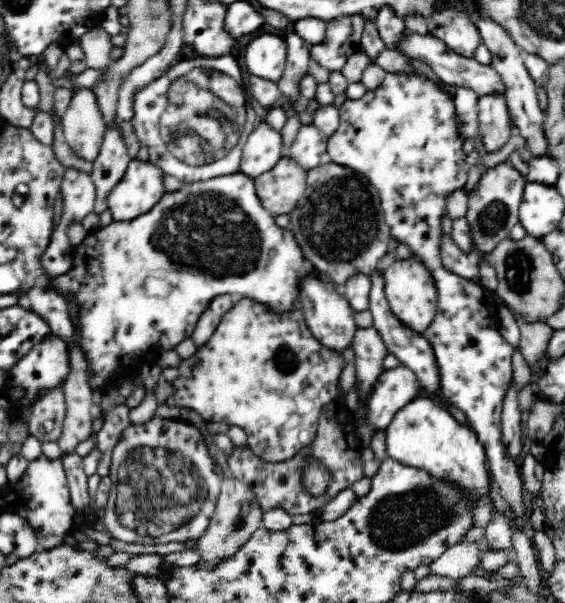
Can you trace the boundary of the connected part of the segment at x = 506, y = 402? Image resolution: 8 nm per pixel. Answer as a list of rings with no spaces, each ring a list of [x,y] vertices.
[[[511,376],[509,388],[507,388],[505,399],[502,401],[503,445],[505,445],[505,449],[511,458],[517,458],[522,452],[522,410],[517,398],[518,393],[519,389],[516,388]]]

